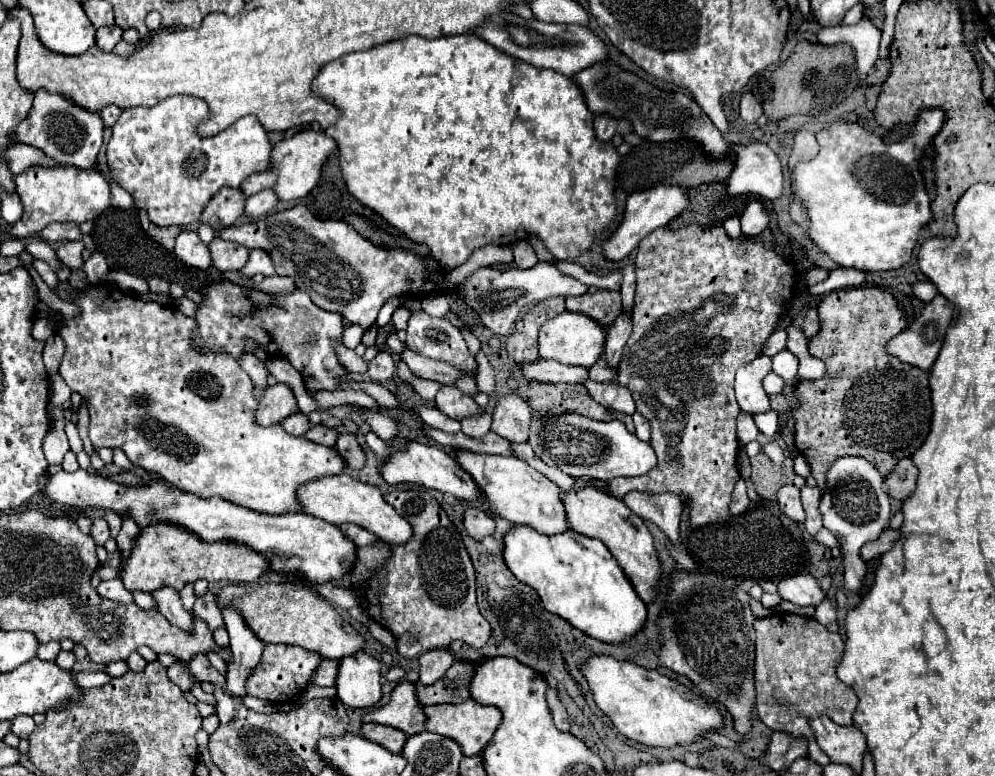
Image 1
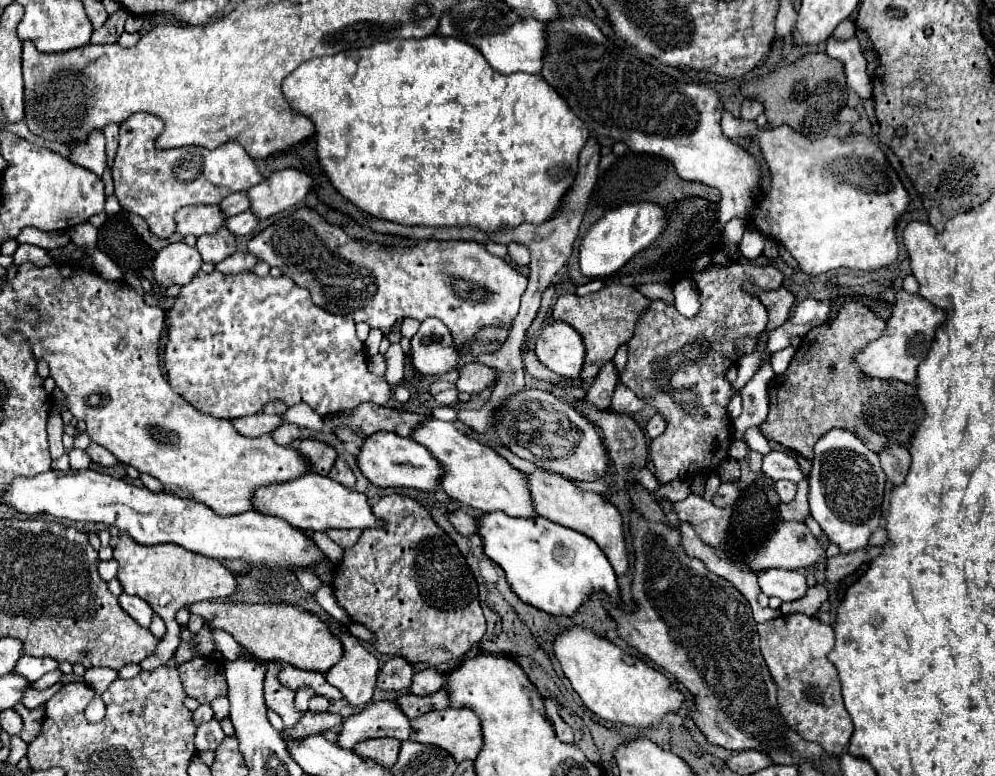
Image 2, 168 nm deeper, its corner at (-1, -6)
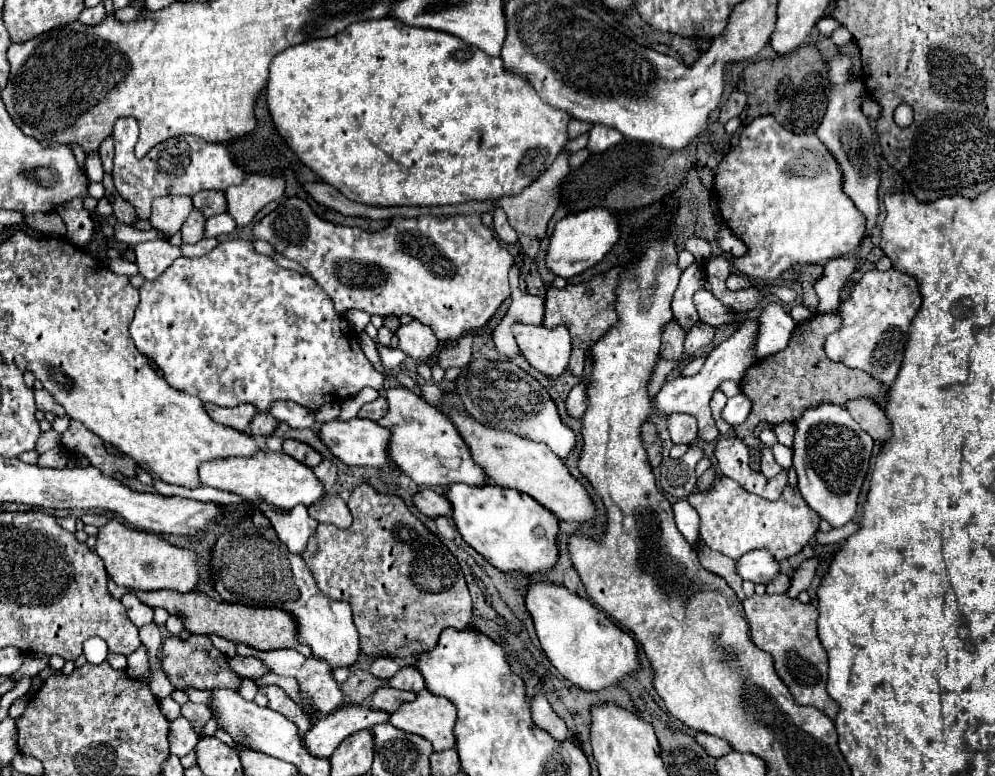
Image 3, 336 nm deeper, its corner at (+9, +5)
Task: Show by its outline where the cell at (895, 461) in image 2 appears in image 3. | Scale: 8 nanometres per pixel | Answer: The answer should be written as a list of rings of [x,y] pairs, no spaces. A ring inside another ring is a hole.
[[[853,400],[849,402],[847,410],[851,412],[853,420],[879,444],[885,444],[891,438],[891,424],[885,416],[885,410],[877,408],[871,400]]]

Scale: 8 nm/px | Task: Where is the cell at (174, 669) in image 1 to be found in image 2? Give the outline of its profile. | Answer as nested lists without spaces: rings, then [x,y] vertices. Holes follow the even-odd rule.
[[[195,657],[179,665],[179,677],[185,693],[199,703],[211,703],[213,699],[227,695],[227,679],[223,677],[225,663],[211,657]]]

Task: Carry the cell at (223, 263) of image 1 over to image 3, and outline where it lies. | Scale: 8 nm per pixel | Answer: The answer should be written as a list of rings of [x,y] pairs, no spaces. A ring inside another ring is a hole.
[[[193,210],[189,214],[189,218],[183,224],[181,236],[185,244],[197,244],[199,240],[205,238],[205,216],[201,214],[201,210]]]

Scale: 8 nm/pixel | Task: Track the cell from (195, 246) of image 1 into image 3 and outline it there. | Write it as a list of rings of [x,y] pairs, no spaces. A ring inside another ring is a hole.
[[[151,240],[151,242],[137,244],[135,256],[137,256],[135,264],[139,268],[139,274],[145,280],[155,280],[161,272],[167,270],[169,264],[173,264],[173,260],[181,256],[181,248],[171,246],[165,240]]]

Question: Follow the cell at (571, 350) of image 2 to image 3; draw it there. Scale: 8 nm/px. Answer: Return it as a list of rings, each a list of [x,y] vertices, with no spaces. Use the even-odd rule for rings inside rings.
[[[515,324],[513,334],[521,354],[533,368],[545,376],[559,376],[565,372],[571,354],[571,336],[565,326],[545,328]]]

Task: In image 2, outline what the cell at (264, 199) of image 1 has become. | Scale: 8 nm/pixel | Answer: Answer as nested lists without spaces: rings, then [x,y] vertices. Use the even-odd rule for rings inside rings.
[[[245,211],[241,215],[235,215],[235,217],[229,217],[225,221],[227,229],[233,233],[233,235],[249,235],[255,227],[257,227],[257,217],[251,213],[251,211]]]

